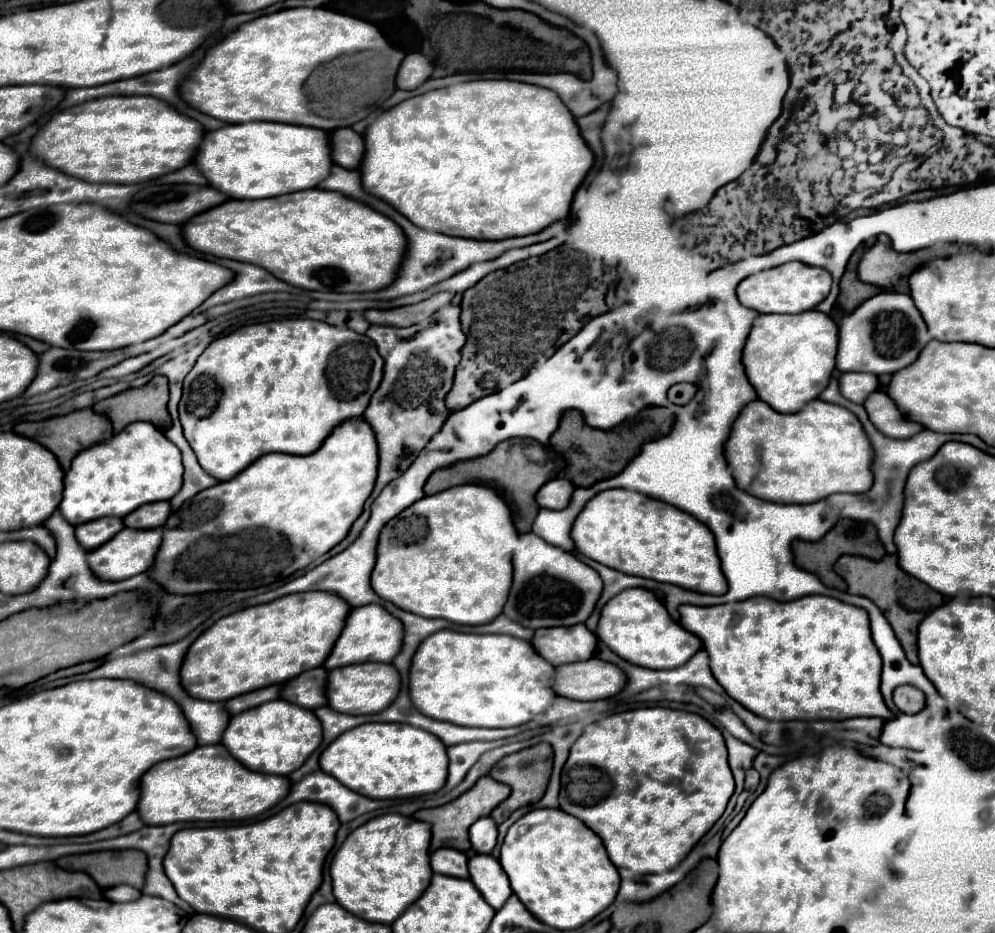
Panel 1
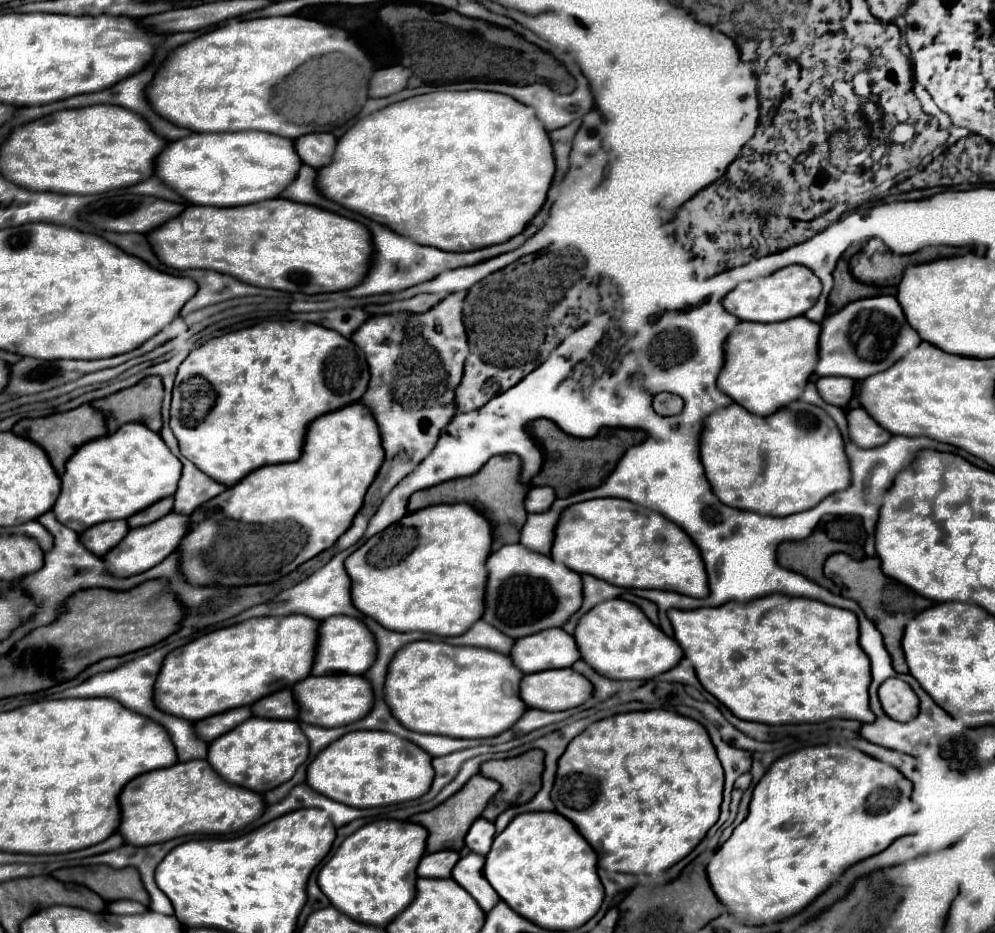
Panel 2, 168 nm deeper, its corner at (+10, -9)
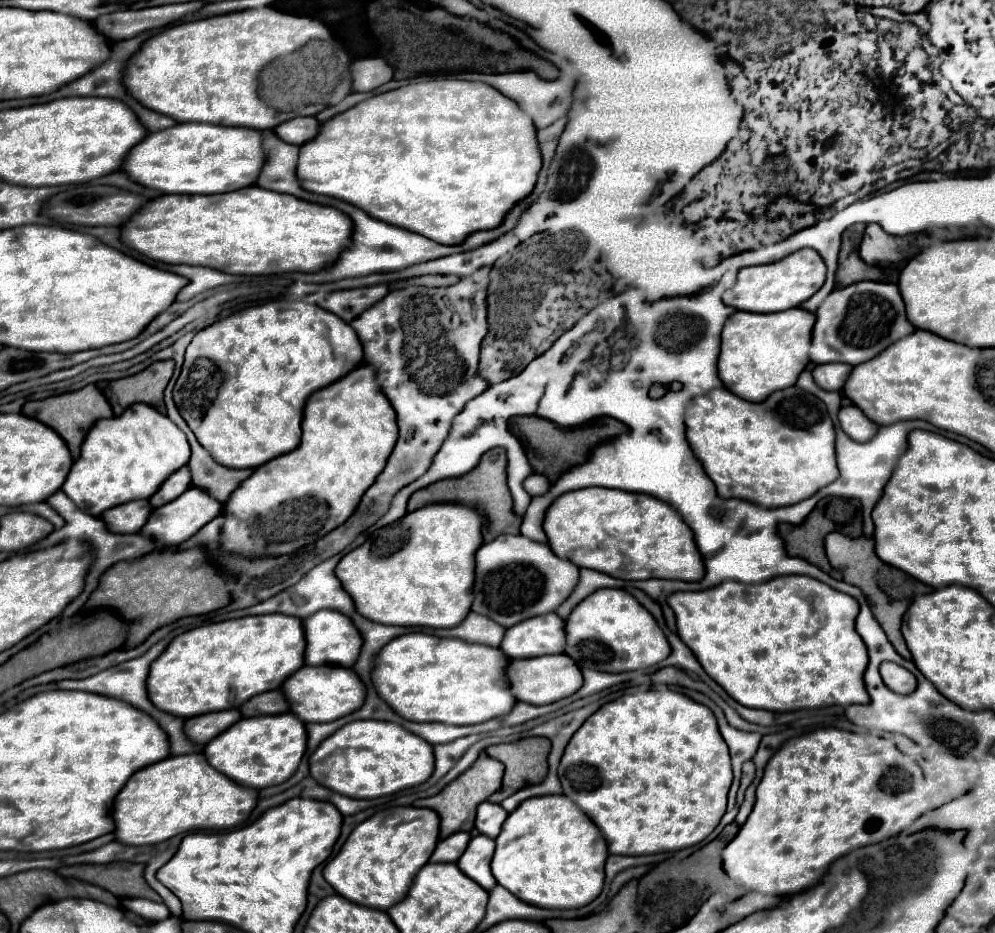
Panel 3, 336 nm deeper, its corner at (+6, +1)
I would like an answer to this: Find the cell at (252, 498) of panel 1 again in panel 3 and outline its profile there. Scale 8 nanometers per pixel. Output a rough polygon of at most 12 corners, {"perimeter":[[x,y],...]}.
{"perimeter":[[361,364],[304,408],[299,448],[221,508],[221,546],[277,558],[353,514],[395,410]]}

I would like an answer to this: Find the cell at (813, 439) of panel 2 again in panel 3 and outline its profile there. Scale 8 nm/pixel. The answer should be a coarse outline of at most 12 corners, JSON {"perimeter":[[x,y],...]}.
{"perimeter":[[791,386],[693,398],[687,440],[723,498],[763,508],[837,480],[835,428]]}

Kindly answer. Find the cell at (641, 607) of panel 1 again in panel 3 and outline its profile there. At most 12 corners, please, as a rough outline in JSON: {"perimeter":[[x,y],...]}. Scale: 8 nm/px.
{"perimeter":[[603,588],[575,606],[565,654],[627,672],[669,656],[655,618]]}

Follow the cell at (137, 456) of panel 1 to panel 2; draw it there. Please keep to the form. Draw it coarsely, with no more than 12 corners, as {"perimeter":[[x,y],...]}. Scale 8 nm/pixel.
{"perimeter":[[137,422],[71,456],[53,512],[83,534],[175,494],[181,460]]}

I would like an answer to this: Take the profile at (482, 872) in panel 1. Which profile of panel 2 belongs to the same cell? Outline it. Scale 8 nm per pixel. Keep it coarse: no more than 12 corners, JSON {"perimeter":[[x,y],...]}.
{"perimeter":[[469,852],[451,876],[483,912],[499,902],[485,880],[485,856]]}

